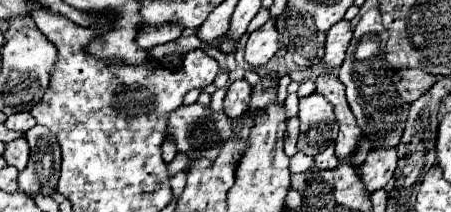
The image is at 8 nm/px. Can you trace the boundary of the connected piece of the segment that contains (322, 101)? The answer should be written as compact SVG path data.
M311 93L299 101L301 133L297 149L305 155L319 155L337 141L339 123L333 113L333 105L319 93Z

